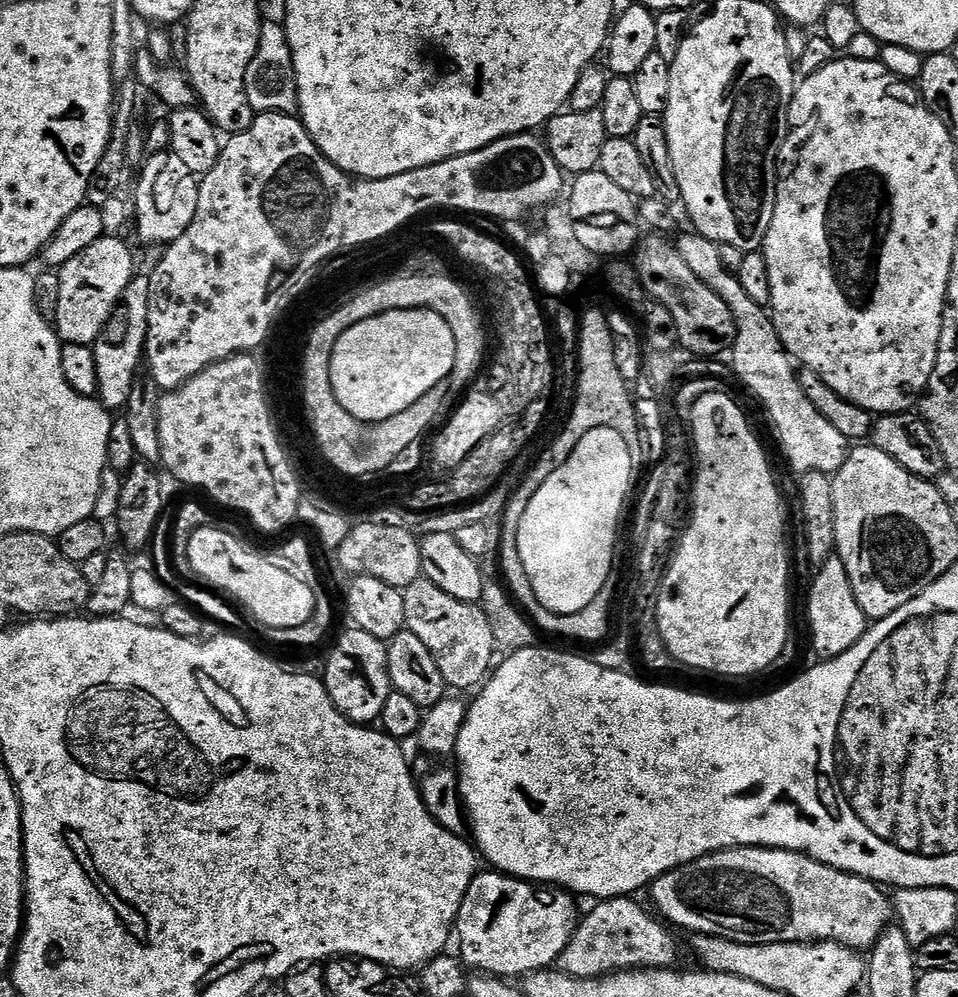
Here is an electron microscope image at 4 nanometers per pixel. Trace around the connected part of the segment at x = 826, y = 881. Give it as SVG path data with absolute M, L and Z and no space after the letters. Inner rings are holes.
M727 848L721 852L715 852L709 856L698 858L694 862L684 864L680 868L670 870L662 874L658 879L652 881L650 893L652 892L651 907L659 913L669 925L677 924L685 928L691 934L701 936L720 936L723 940L732 940L736 944L806 944L809 942L832 942L845 944L847 948L857 950L871 949L880 937L880 933L889 927L888 912L890 916L890 900L883 896L881 889L871 880L864 880L861 876L851 876L849 872L843 872L837 868L826 866L817 860L811 860L809 856L803 856L801 852L787 852L785 848Z

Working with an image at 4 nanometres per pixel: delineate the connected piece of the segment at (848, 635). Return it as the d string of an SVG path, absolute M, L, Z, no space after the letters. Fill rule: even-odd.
M830 558L825 564L819 565L816 581L808 592L808 628L812 631L812 648L821 661L832 660L840 656L854 642L864 637L866 617L858 606L852 587L848 585L848 575L844 563L838 558Z

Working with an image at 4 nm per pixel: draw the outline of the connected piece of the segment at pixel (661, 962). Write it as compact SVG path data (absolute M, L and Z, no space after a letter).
M626 896L599 901L596 909L585 920L583 917L572 933L566 950L560 955L559 971L576 980L598 980L629 970L671 969L676 960L675 938L655 915L648 916L647 907L639 908L634 901Z

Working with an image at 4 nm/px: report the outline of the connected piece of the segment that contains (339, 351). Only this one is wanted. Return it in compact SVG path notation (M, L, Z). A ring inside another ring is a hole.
M425 308L394 310L366 318L350 326L334 346L330 358L332 390L350 415L377 424L379 420L402 414L422 394L436 392L452 375L457 354L450 326Z

